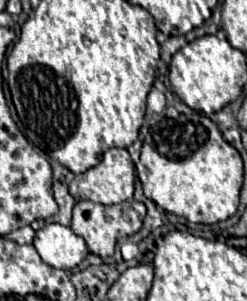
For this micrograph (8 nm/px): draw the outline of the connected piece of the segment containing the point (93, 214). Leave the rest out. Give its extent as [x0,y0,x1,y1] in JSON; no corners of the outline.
[71,200,145,258]

